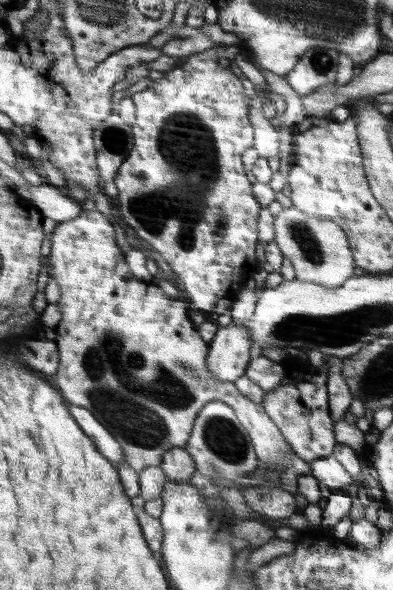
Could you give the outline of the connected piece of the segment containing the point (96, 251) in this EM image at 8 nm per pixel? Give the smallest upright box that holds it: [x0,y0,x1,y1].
[48,209,311,494]

